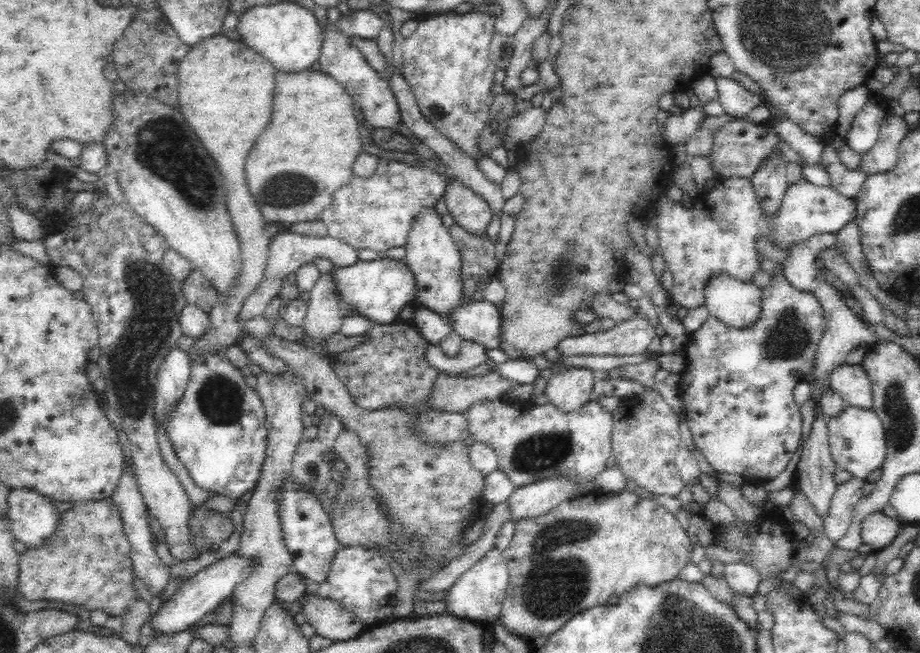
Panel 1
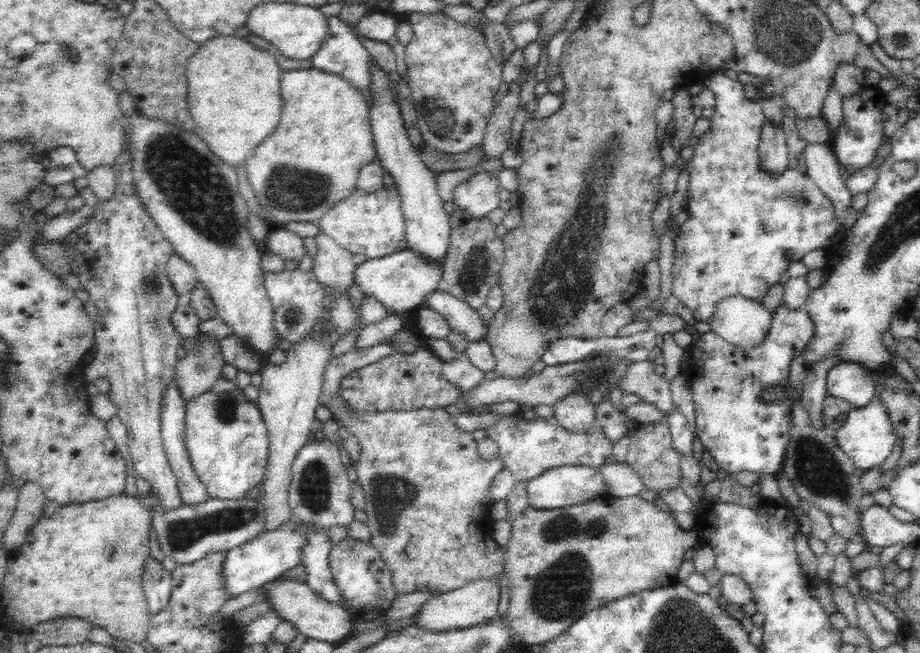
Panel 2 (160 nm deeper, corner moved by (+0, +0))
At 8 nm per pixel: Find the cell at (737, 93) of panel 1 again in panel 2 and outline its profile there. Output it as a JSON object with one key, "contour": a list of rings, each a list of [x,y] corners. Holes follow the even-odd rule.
{"contour":[[[714,70],[707,75],[704,80],[704,85],[715,94],[716,104],[714,106],[714,114],[709,118],[710,128],[702,134],[699,141],[693,147],[692,158],[685,162],[687,172],[690,178],[688,183],[688,200],[687,206],[688,220],[679,227],[679,230],[674,232],[675,258],[672,269],[673,288],[672,296],[676,296],[683,306],[690,308],[696,321],[709,322],[712,318],[716,306],[724,298],[727,297],[744,297],[750,301],[762,303],[765,295],[770,291],[772,286],[778,285],[784,272],[789,269],[789,261],[800,261],[808,252],[812,250],[827,249],[829,241],[832,237],[836,237],[836,233],[840,230],[840,225],[836,221],[834,215],[834,207],[832,201],[826,198],[825,194],[818,188],[818,185],[807,175],[794,167],[786,167],[783,173],[779,175],[770,175],[760,167],[760,159],[758,159],[758,142],[763,125],[766,123],[764,113],[762,113],[761,101],[759,99],[750,98],[744,95],[744,85],[738,79],[730,79],[724,75],[722,70]]]}

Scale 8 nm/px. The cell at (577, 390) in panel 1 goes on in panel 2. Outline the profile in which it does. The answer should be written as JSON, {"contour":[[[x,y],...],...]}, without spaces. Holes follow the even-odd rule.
{"contour":[[[570,392],[554,406],[554,418],[568,431],[584,434],[595,421],[595,406],[583,392]]]}

